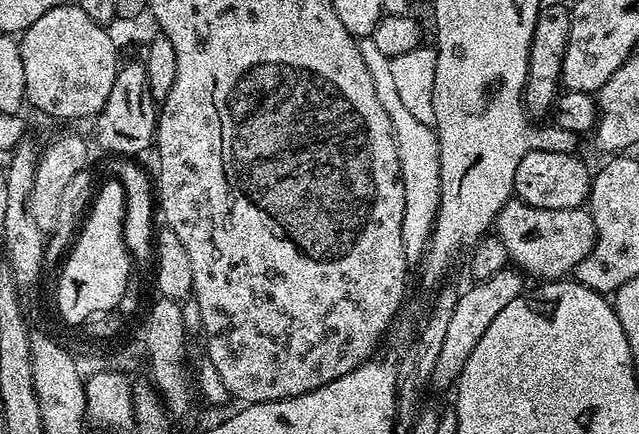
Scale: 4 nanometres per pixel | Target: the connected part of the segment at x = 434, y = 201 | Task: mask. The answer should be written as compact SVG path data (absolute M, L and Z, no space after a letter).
M371 36L359 39L360 55L370 72L370 80L374 80L374 92L378 92L378 101L386 116L390 116L390 124L394 132L394 144L398 152L400 179L406 196L406 212L402 212L402 248L410 256L423 255L428 249L428 241L432 239L432 225L436 222L436 213L440 207L440 145L438 136L432 126L422 124L402 104L398 96L398 88L392 72L392 59L386 56L374 44Z

